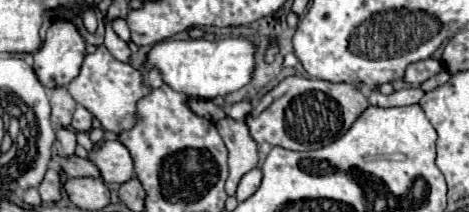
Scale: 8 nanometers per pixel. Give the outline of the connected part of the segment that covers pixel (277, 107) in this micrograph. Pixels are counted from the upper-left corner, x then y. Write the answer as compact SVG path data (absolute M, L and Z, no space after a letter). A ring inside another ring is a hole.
M291 76L263 96L245 122L255 142L269 142L287 150L317 150L341 138L367 106L367 96L353 84Z

